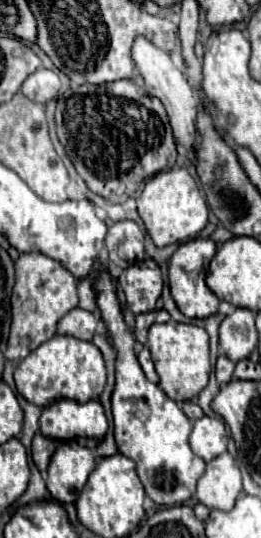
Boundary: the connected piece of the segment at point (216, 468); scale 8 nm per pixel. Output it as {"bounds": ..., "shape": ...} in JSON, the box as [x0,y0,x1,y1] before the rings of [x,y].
{"bounds":[197,451,241,511],"shape":[[[225,451],[207,463],[205,475],[197,481],[197,499],[209,509],[229,511],[241,489],[241,471]]]}

